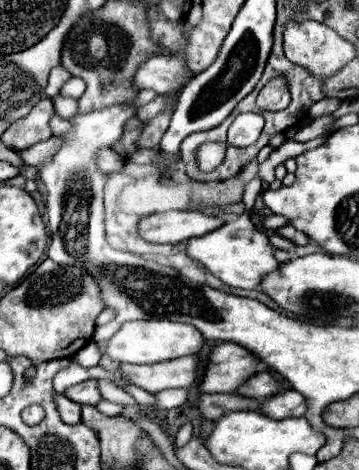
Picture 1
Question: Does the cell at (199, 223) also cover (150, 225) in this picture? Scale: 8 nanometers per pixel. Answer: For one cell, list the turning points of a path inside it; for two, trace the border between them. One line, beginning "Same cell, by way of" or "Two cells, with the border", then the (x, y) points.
Same cell, by way of (193, 226), (173, 222)

